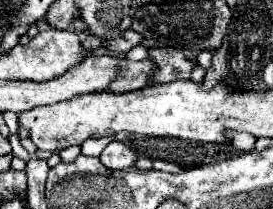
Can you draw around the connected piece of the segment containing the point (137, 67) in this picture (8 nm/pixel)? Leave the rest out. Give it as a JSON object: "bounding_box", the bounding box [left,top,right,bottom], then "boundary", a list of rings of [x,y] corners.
{"bounding_box":[104,59,154,93],"boundary":[[[144,59],[144,61],[128,61],[120,65],[122,73],[120,77],[104,91],[112,93],[126,93],[126,91],[138,91],[146,85],[150,85],[150,73],[154,71],[154,61]]]}

